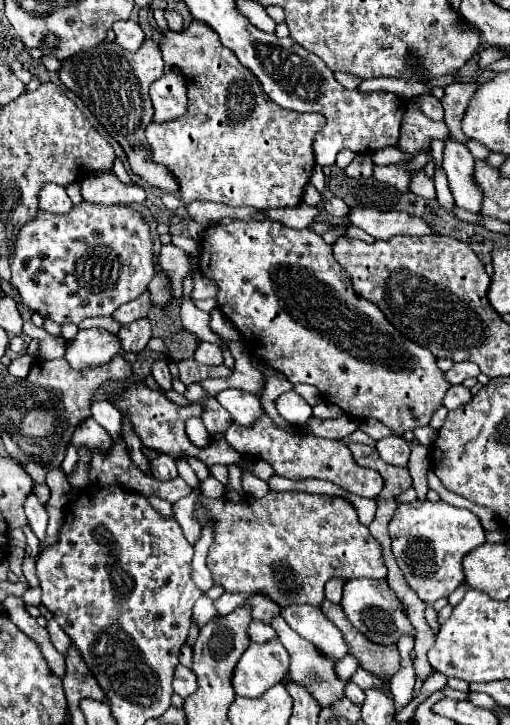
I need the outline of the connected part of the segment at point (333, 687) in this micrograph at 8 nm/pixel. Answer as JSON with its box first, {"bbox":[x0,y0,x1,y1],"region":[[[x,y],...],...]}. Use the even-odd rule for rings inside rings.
{"bbox":[272,617,344,707],"region":[[[282,617],[274,619],[272,627],[278,633],[278,639],[290,653],[290,673],[288,679],[298,681],[300,685],[310,687],[310,693],[318,697],[320,707],[334,703],[344,695],[344,681],[340,681],[334,673],[334,661],[322,661],[318,657],[318,649],[314,645],[302,641],[284,621]]]}

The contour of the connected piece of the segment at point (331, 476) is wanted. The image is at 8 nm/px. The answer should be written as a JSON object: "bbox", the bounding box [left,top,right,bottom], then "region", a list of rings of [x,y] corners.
{"bbox":[224,415,384,497],"region":[[[268,415],[262,417],[260,423],[250,429],[242,427],[238,423],[232,423],[224,437],[226,437],[228,445],[232,445],[238,453],[256,457],[256,459],[258,457],[266,459],[274,467],[276,475],[282,475],[288,479],[310,479],[310,477],[328,479],[328,481],[336,483],[338,487],[342,487],[344,491],[360,495],[360,497],[378,497],[378,493],[384,487],[382,475],[378,471],[356,465],[352,459],[352,451],[346,445],[342,445],[340,441],[312,437],[298,429],[294,429],[294,433],[288,433],[288,431],[276,427]]]}

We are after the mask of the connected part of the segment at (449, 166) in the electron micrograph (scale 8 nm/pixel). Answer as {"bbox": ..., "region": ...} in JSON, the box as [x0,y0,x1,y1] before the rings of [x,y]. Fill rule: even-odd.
{"bbox":[442,139,482,213],"region":[[[446,139],[442,167],[448,175],[448,185],[450,185],[454,199],[456,199],[456,205],[470,211],[470,213],[478,213],[482,193],[478,193],[478,187],[474,185],[474,179],[472,179],[474,157],[468,151],[468,147],[464,143]]]}

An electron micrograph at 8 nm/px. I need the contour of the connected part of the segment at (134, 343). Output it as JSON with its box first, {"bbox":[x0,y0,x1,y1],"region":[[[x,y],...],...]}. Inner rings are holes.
{"bbox":[118,317,152,351],"region":[[[148,317],[136,319],[132,325],[122,325],[118,335],[120,335],[124,351],[142,351],[146,347],[148,339],[152,337]]]}

